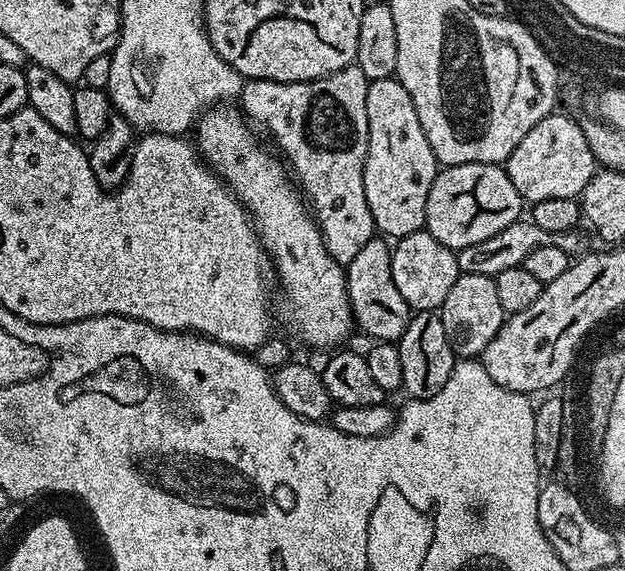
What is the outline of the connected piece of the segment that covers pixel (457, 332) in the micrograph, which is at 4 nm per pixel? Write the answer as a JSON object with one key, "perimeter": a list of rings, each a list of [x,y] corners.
{"perimeter":[[[481,273],[459,274],[437,314],[445,325],[445,337],[449,337],[449,345],[459,359],[482,356],[489,341],[497,337],[505,318],[494,278]]]}

